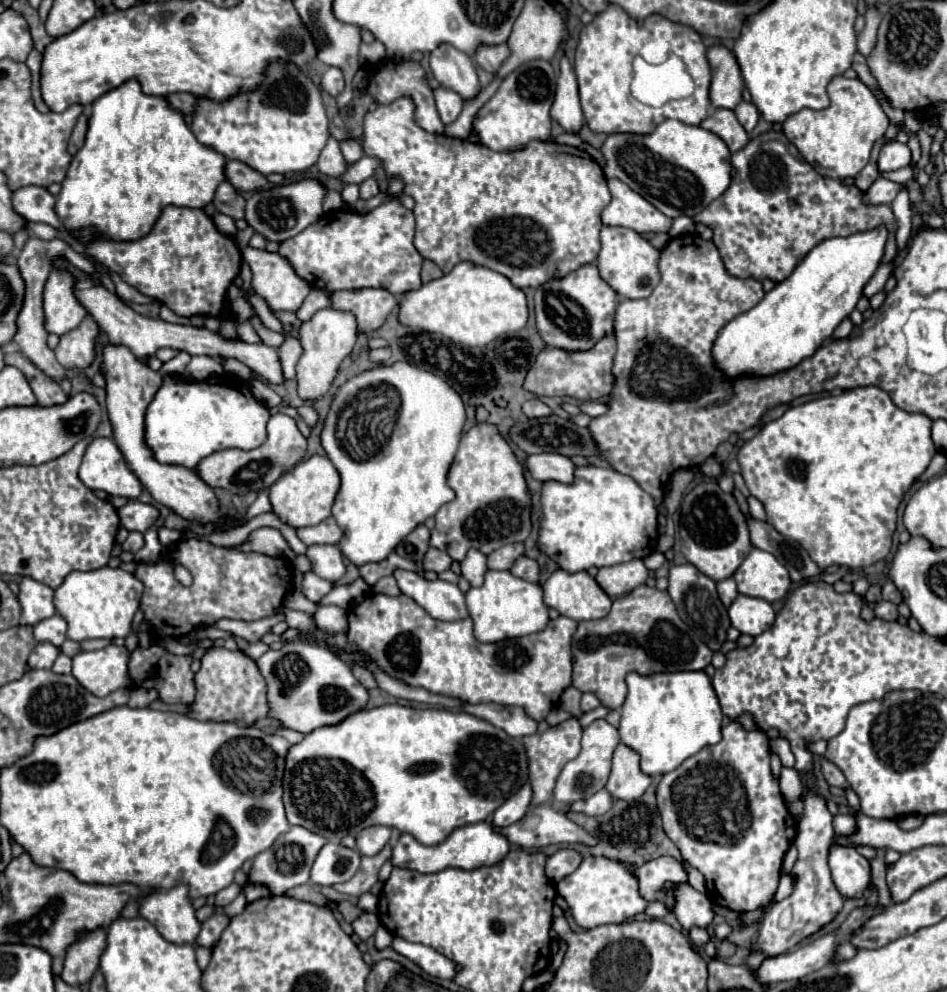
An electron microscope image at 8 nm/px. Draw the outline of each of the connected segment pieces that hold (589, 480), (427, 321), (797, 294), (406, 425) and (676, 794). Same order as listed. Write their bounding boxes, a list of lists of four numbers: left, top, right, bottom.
[[539,466,657,572],[399,262,527,346],[713,226,887,380],[321,362,467,566],[657,722,797,912]]

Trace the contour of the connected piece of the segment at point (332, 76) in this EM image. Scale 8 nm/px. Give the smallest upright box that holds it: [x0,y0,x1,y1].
[321,66,345,96]

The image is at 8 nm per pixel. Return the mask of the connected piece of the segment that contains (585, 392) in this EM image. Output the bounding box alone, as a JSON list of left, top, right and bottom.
[523,332,617,402]

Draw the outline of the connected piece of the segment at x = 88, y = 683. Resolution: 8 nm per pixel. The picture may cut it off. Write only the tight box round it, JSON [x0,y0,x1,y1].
[73,646,131,698]

